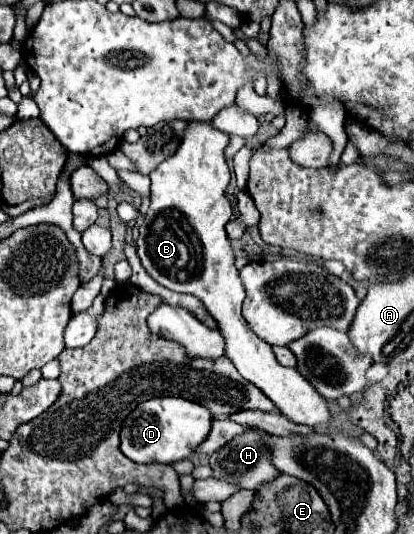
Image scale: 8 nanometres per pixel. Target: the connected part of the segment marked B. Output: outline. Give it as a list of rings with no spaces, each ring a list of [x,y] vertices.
[[[208,121],[188,123],[176,155],[168,157],[150,173],[152,203],[136,239],[138,257],[160,285],[178,293],[196,295],[208,307],[210,315],[220,323],[218,331],[226,341],[226,355],[238,373],[254,383],[284,417],[314,429],[328,427],[332,413],[326,399],[294,367],[276,363],[270,345],[254,335],[240,313],[244,287],[234,267],[234,253],[224,229],[232,217],[232,205],[224,197],[224,189],[230,183],[230,169],[224,159],[226,145],[228,133],[214,131]]]

